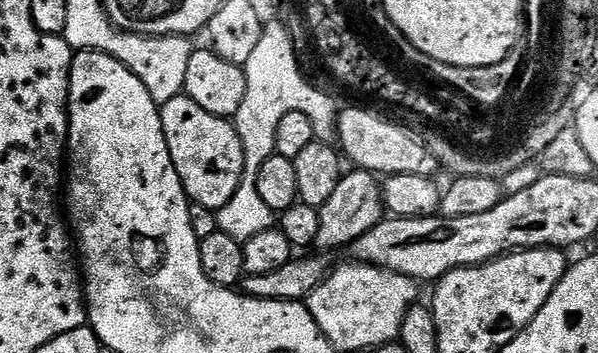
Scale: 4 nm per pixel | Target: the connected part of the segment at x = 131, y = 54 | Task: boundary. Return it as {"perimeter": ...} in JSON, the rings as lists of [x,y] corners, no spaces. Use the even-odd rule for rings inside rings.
{"perimeter":[[[113,27],[107,28],[106,38],[101,48],[110,56],[115,57],[144,87],[148,87],[148,95],[161,107],[168,99],[183,96],[185,72],[188,71],[188,61],[196,48],[195,42],[189,36],[181,37],[145,37],[143,33],[127,33]]]}

